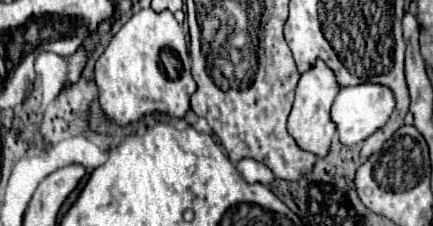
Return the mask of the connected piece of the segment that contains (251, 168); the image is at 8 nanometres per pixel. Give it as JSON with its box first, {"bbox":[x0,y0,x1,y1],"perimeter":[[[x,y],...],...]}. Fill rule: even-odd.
{"bbox":[236,159,274,187],"perimeter":[[[242,159],[236,165],[236,169],[242,173],[242,177],[248,183],[262,183],[262,185],[274,187],[274,173],[264,163],[258,163],[254,159]]]}

